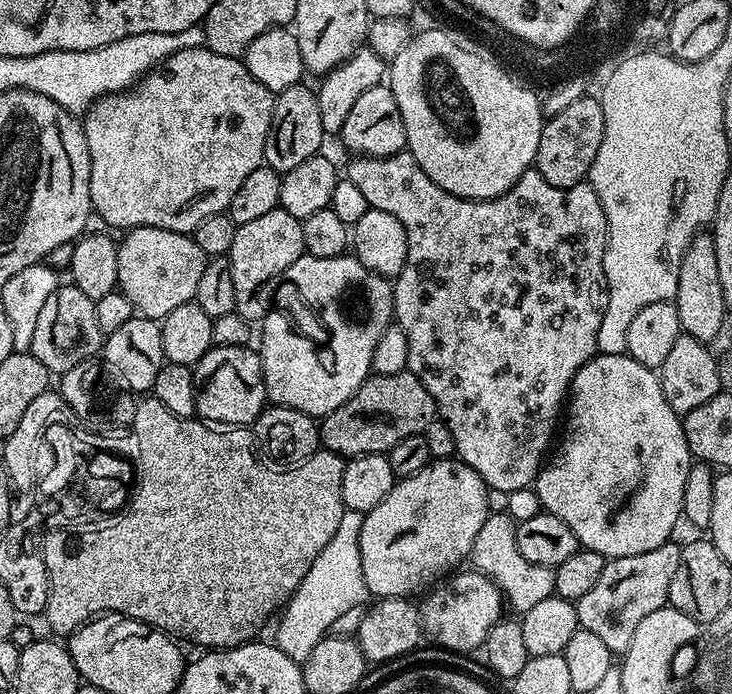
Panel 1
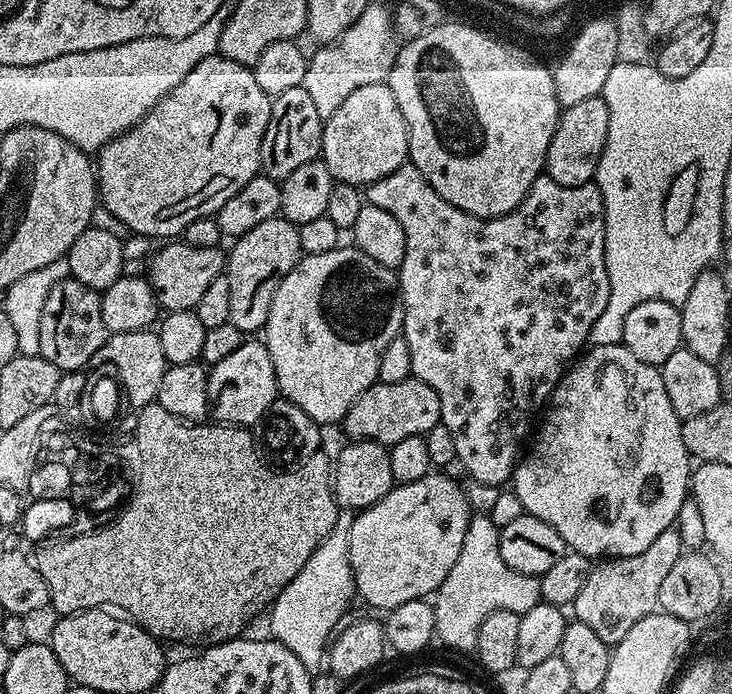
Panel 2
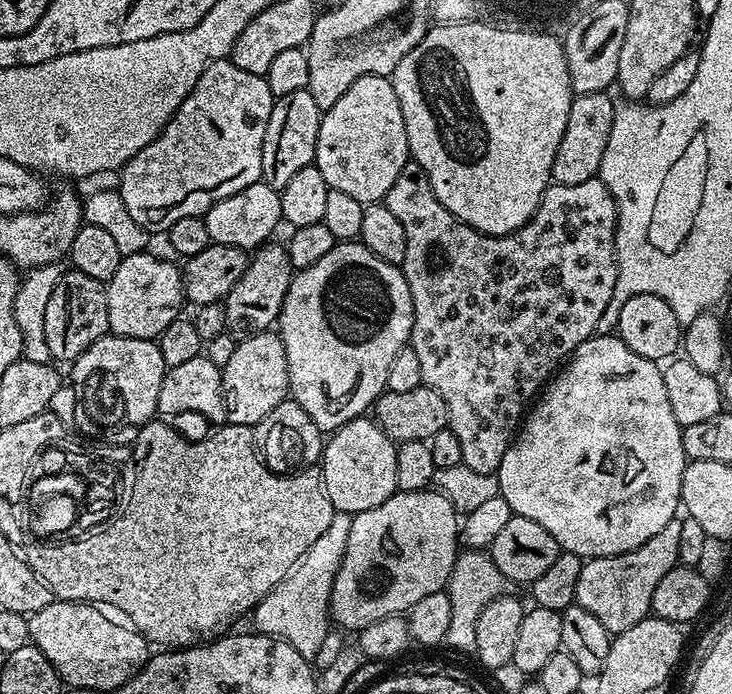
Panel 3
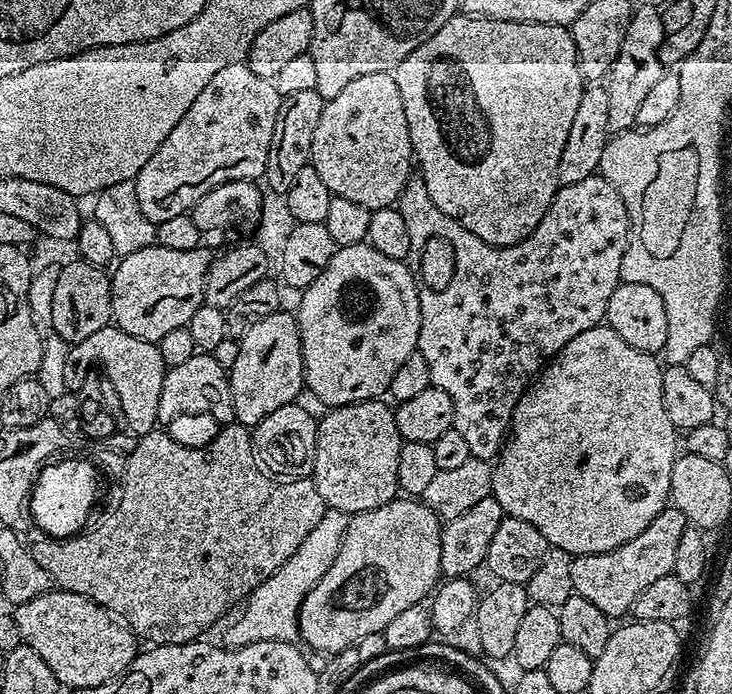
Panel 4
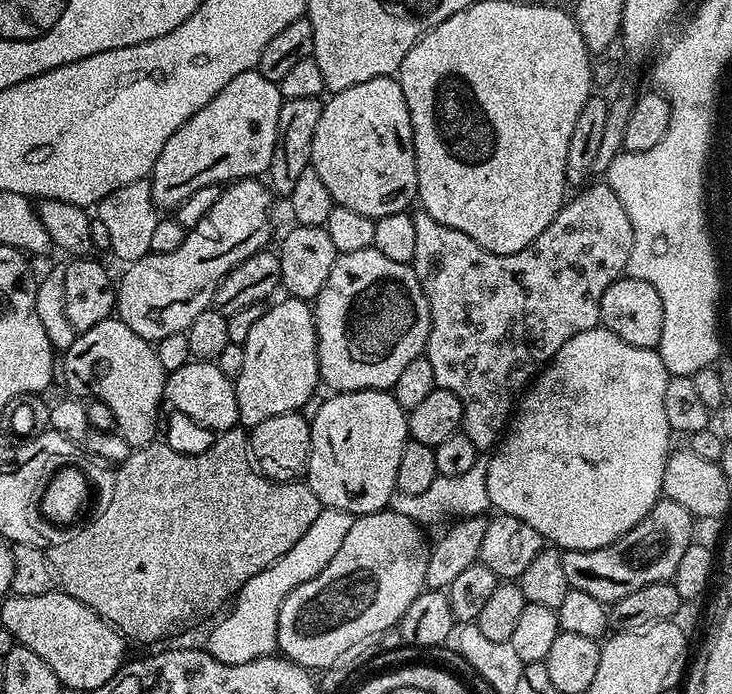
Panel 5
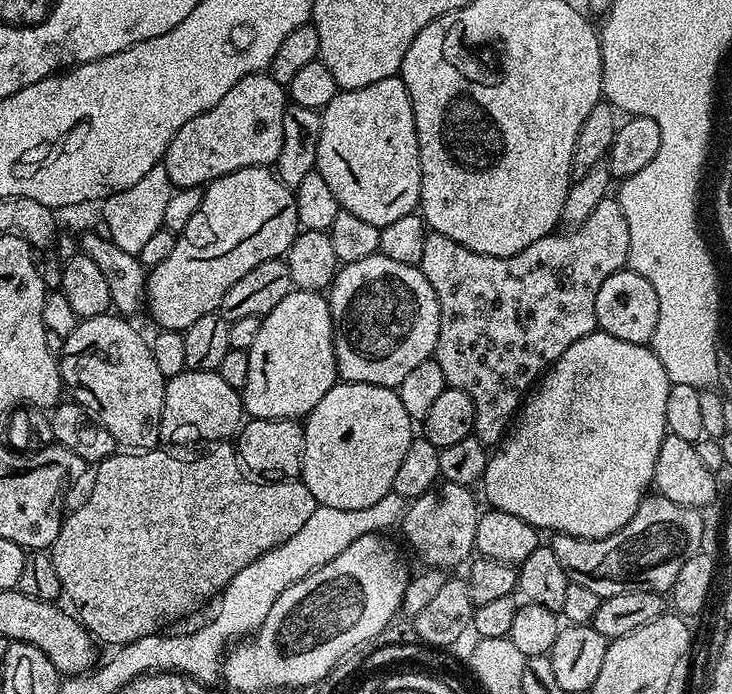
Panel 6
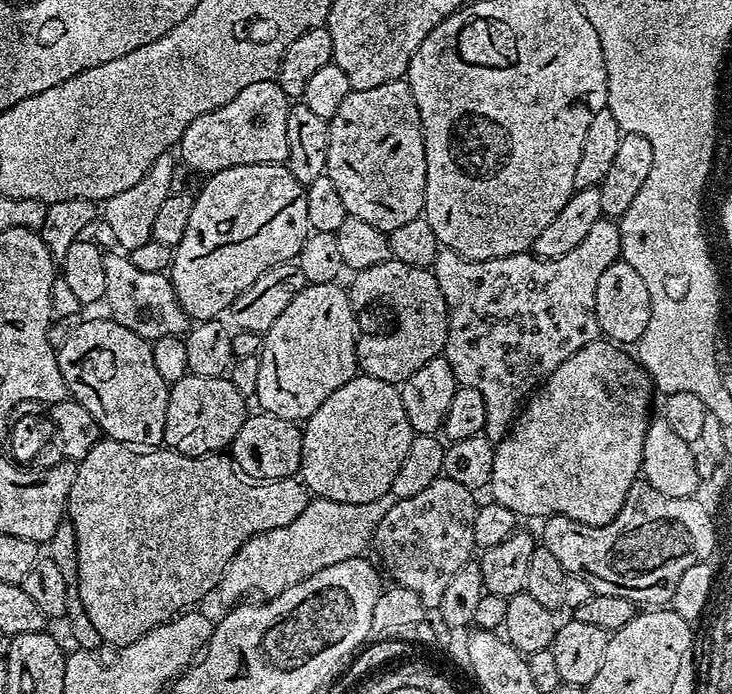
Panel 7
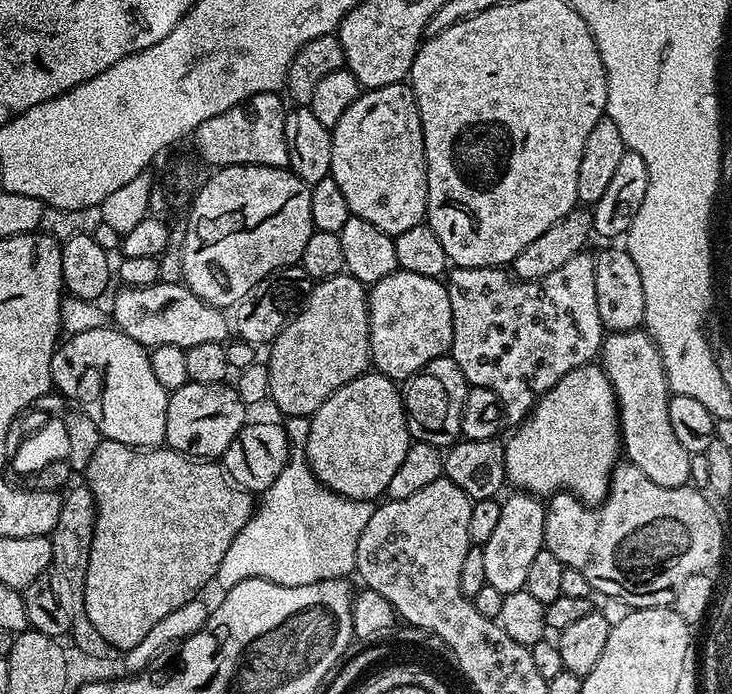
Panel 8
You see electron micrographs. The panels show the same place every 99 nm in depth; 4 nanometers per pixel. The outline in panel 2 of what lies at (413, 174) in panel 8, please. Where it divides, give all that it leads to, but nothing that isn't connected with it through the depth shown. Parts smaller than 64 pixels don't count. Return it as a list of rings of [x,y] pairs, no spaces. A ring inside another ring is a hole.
[[[388,83],[362,86],[360,89],[354,90],[354,94],[347,96],[342,102],[342,106],[338,106],[338,110],[334,110],[334,114],[330,114],[330,118],[324,121],[324,137],[322,138],[320,151],[324,165],[330,170],[333,181],[341,184],[367,186],[378,182],[378,178],[386,178],[390,174],[394,174],[394,170],[398,170],[398,166],[405,164],[408,160],[408,127],[406,126],[406,118],[402,118],[402,110],[398,110],[398,101],[394,99],[394,90],[390,90]]]

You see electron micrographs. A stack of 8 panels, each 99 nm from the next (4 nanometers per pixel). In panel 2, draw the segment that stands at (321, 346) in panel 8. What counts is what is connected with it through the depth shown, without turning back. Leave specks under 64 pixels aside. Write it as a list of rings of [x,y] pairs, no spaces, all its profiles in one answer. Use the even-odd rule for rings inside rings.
[[[245,339],[234,354],[222,358],[222,362],[211,365],[208,374],[208,402],[210,416],[217,424],[234,428],[248,428],[259,425],[262,414],[278,399],[274,378],[274,362],[270,362],[268,347],[259,339]]]

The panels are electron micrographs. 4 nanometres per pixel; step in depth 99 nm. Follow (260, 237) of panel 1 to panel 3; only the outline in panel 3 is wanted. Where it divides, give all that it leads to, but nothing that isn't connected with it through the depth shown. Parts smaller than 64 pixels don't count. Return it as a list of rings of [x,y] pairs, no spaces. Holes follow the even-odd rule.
[[[269,242],[251,253],[246,274],[234,282],[234,290],[230,290],[230,294],[222,301],[228,323],[227,331],[237,338],[269,331],[279,321],[294,269],[287,247],[283,243],[276,243]]]

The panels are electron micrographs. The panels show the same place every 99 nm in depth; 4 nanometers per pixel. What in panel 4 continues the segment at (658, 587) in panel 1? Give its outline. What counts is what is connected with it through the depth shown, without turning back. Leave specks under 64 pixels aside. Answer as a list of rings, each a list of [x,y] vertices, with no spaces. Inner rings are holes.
[[[666,507],[638,534],[638,538],[630,538],[622,546],[609,552],[573,556],[570,566],[570,579],[574,582],[573,593],[586,602],[594,602],[598,610],[605,612],[610,618],[617,618],[625,612],[631,613],[634,598],[646,590],[657,578],[672,575],[674,558],[678,551],[678,541],[682,538],[682,530],[689,528],[686,514],[674,507]]]

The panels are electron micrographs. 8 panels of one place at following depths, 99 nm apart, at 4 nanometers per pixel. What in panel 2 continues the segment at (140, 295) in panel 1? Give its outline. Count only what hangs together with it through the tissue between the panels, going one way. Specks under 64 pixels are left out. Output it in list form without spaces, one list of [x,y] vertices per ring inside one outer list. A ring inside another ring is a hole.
[[[168,242],[165,248],[160,248],[152,256],[152,261],[148,264],[146,279],[152,286],[152,291],[156,293],[157,305],[165,313],[170,312],[190,312],[198,306],[198,301],[202,298],[210,287],[210,282],[218,278],[225,271],[226,256],[220,248],[195,248],[183,242]]]

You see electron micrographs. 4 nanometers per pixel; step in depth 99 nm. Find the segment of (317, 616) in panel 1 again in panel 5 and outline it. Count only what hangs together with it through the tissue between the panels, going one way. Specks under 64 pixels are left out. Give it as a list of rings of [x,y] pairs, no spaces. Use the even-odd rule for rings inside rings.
[[[324,508],[318,518],[314,518],[310,530],[306,530],[306,534],[302,534],[302,538],[298,538],[298,542],[290,546],[285,556],[266,566],[266,570],[254,574],[254,578],[250,578],[240,587],[230,607],[215,621],[217,624],[208,636],[206,651],[218,662],[230,666],[254,662],[254,658],[273,655],[277,651],[278,610],[282,602],[291,592],[298,590],[302,582],[310,582],[310,578],[320,573],[326,562],[330,562],[330,558],[338,554],[338,546],[342,546],[353,519],[348,512]]]

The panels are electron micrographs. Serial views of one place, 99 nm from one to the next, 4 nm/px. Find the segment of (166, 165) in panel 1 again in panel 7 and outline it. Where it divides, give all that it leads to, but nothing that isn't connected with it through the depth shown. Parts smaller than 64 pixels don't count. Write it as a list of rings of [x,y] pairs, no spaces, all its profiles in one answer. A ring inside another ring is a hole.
[[[275,80],[253,82],[246,90],[238,90],[226,106],[194,118],[182,134],[178,156],[188,168],[211,174],[230,166],[254,166],[255,164],[282,164],[288,159],[286,150],[286,114],[290,97],[281,90]]]

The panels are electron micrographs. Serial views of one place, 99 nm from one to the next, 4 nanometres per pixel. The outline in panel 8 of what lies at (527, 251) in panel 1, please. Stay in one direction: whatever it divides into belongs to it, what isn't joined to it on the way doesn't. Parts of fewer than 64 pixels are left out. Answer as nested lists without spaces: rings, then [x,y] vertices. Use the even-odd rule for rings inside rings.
[[[585,250],[574,254],[570,262],[562,265],[562,270],[554,270],[554,274],[546,274],[546,278],[541,280],[518,280],[511,271],[503,267],[498,268],[457,268],[453,267],[446,276],[446,287],[450,294],[450,310],[452,311],[452,321],[454,322],[454,334],[452,335],[452,347],[450,355],[454,362],[458,362],[458,370],[468,380],[469,385],[474,388],[485,388],[494,390],[500,399],[500,407],[504,410],[507,423],[518,426],[524,417],[531,412],[539,397],[549,392],[556,383],[570,370],[580,368],[583,364],[593,363],[601,355],[602,345],[606,335],[606,329],[602,318],[598,318],[598,294],[594,291],[594,266],[596,265],[595,255],[591,251]]]

